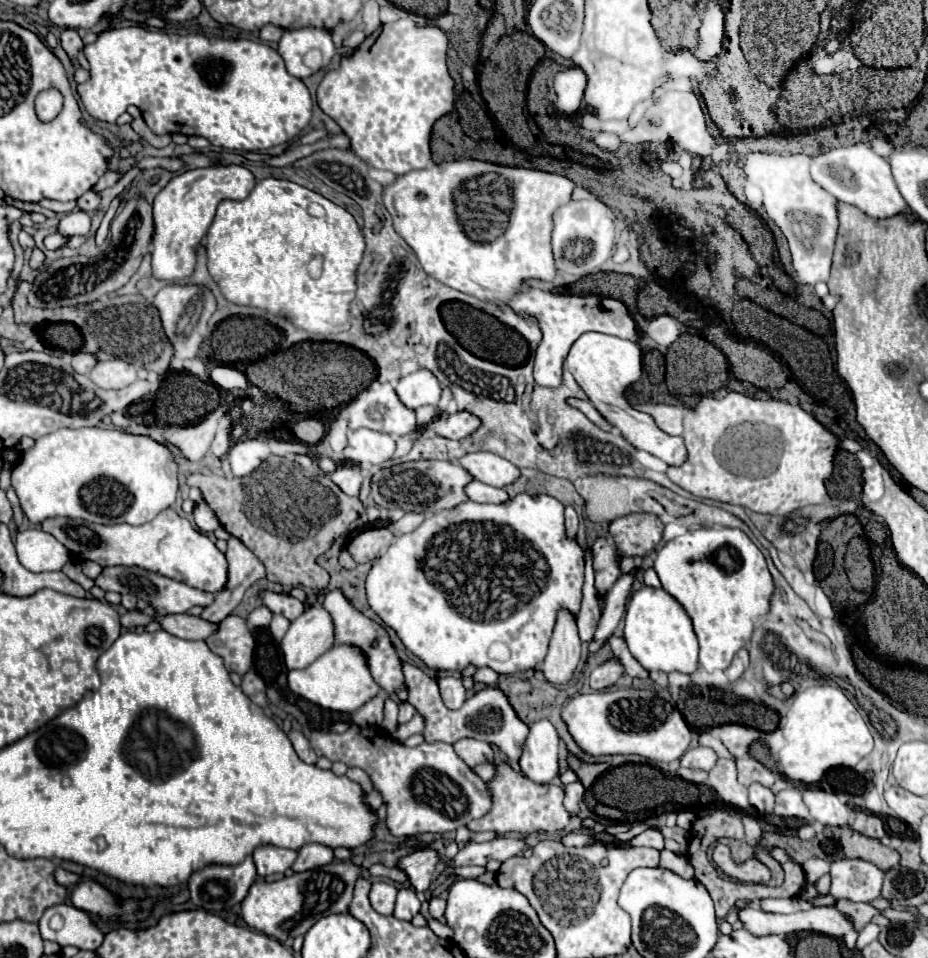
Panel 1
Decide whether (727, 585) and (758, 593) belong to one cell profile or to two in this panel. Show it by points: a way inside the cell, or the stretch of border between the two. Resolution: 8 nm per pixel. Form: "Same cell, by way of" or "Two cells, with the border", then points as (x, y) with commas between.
Same cell, by way of (743, 589)

